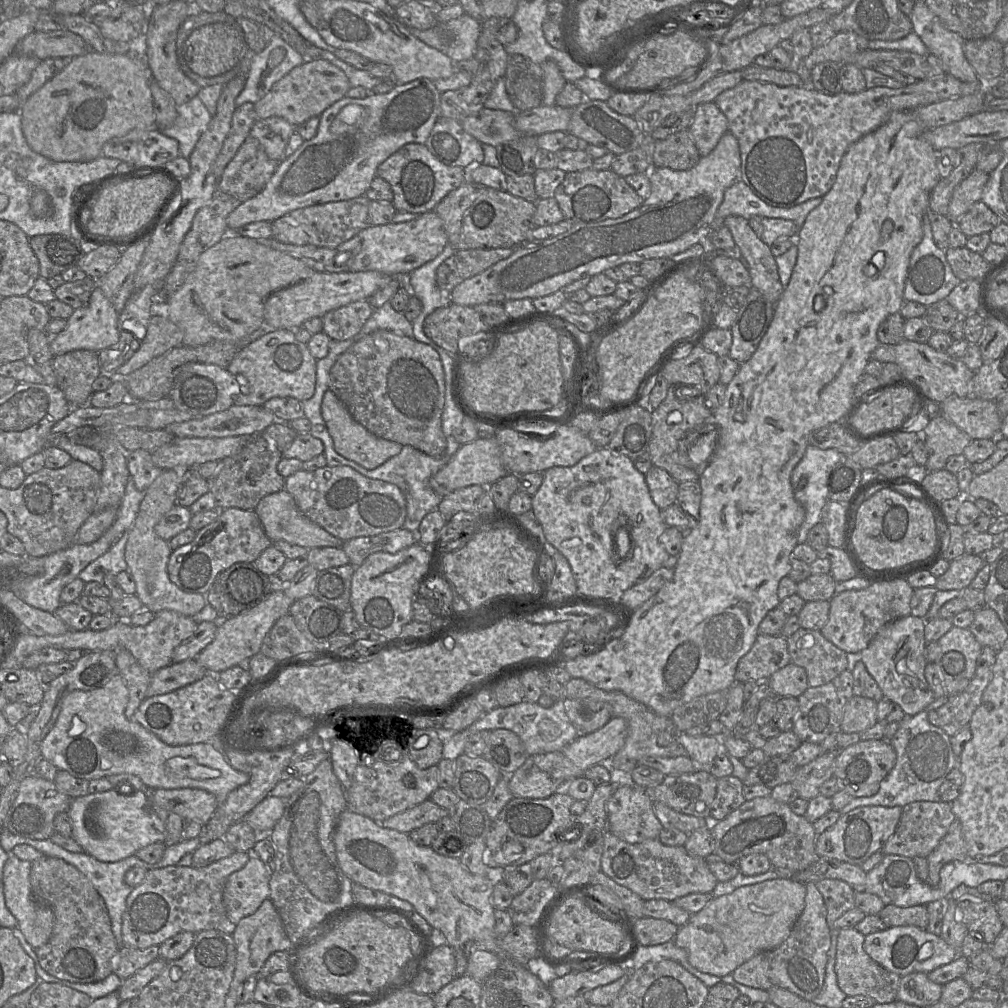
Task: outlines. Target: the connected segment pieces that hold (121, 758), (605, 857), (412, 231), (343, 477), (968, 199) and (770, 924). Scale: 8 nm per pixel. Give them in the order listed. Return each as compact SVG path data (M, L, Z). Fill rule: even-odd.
M120 673L101 688L69 692L54 726L42 740L42 757L59 770L88 781L129 773L138 776L151 790L202 789L216 796L217 806L231 791L249 781L248 774L231 767L225 750L220 752L211 743L169 745L138 722L130 721L125 716L128 701L129 692ZM74 717L86 725L85 731L78 736L68 734Z
M610 830L604 835L601 871L613 881L639 895L644 901L674 901L693 893L712 893L718 883L705 859L689 854L684 846L666 846L658 839L627 843Z
M429 211L406 222L391 222L385 225L369 226L336 249L334 264L337 271L377 271L391 277L408 277L423 264L436 258L448 243L443 222Z
M325 466L314 471L301 469L285 478L285 489L307 518L343 541L399 529L407 515L406 499L398 486L366 477L349 466Z
M974 170L954 190L947 211L947 217L955 225L968 209L982 199L989 173Z
M776 878L745 885L732 893L713 897L699 912L692 914L673 939L687 951L688 962L697 970L725 976L756 954L781 945L790 935L805 907L805 884Z

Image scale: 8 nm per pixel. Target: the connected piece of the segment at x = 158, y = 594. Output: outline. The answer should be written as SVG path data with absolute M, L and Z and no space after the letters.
M163 470L145 490L137 517L128 531L125 547L127 572L136 584L136 596L143 605L153 613L161 610L172 610L186 616L194 616L207 604L204 594L189 593L175 585L169 578L167 565L172 552L169 541L160 538L154 531L160 518L176 504L176 495L182 480L182 470Z

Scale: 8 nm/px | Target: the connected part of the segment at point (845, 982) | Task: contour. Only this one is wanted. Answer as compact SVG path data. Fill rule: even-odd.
M843 928L839 930L836 951L835 973L840 989L847 996L864 995L873 998L876 1003L889 1003L897 998L900 976L874 961L864 950L865 935L855 928Z

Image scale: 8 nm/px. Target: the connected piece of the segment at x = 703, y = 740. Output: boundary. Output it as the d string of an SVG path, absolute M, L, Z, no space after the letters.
M678 732L676 740L686 749L695 771L710 771L710 765L721 748L720 737L692 736L685 732Z

